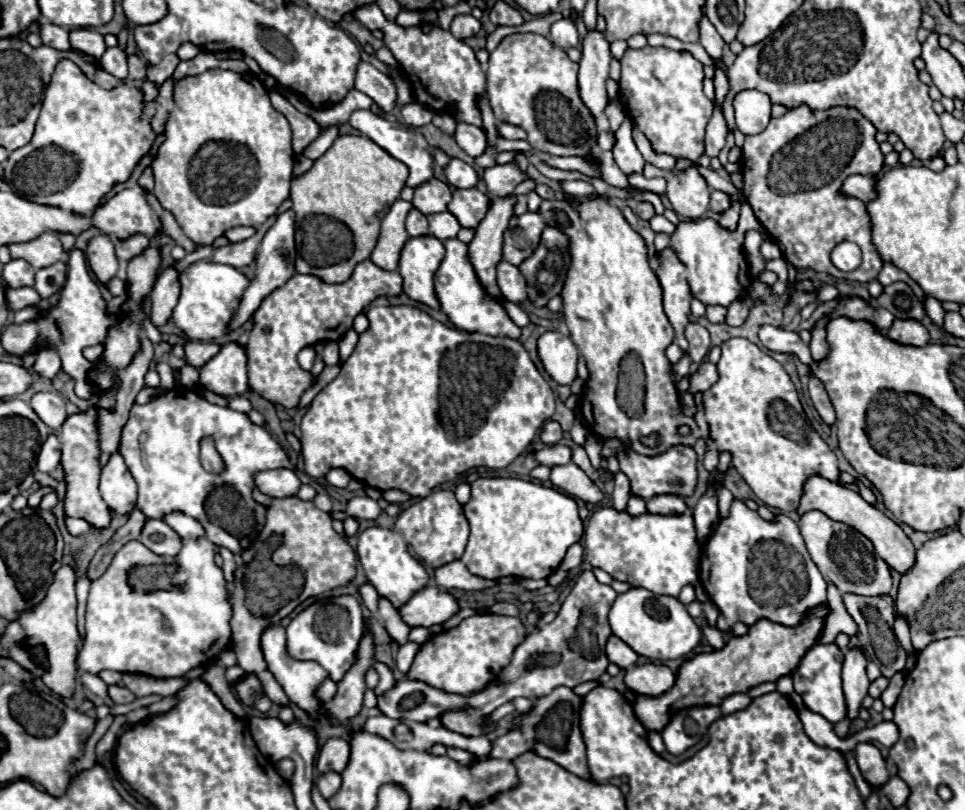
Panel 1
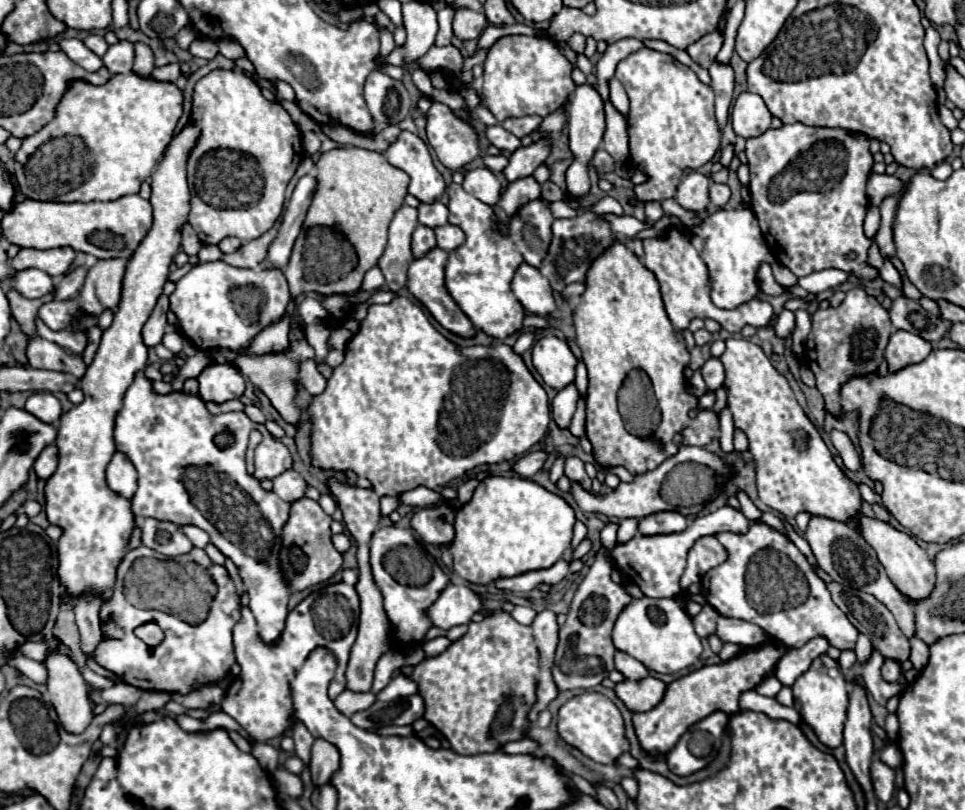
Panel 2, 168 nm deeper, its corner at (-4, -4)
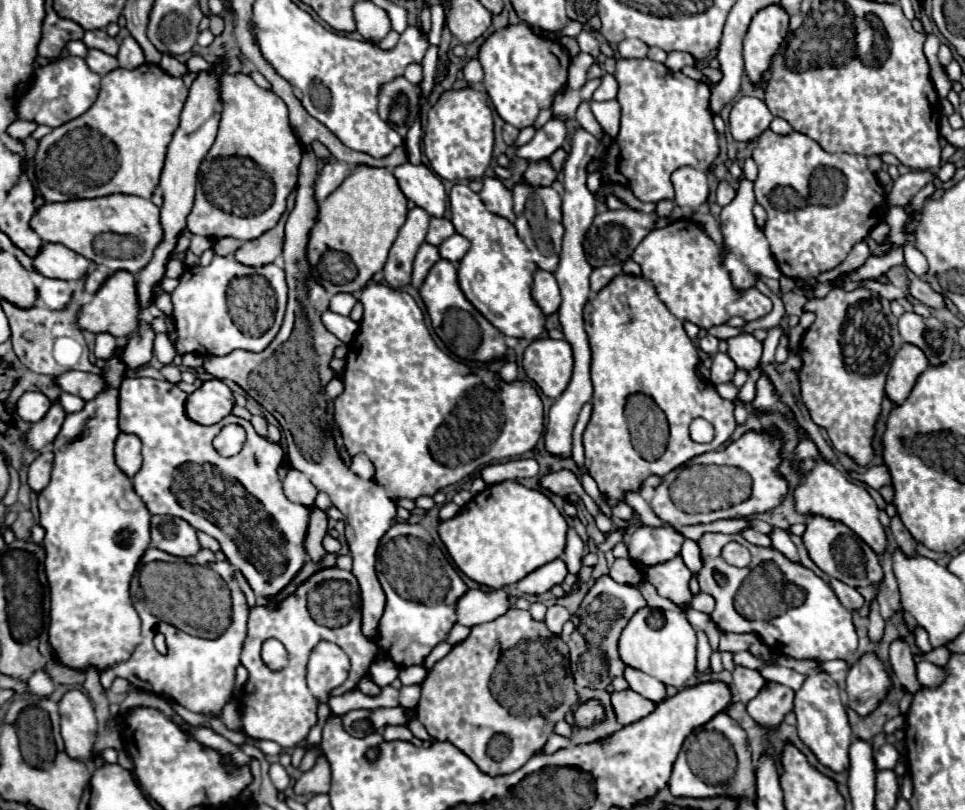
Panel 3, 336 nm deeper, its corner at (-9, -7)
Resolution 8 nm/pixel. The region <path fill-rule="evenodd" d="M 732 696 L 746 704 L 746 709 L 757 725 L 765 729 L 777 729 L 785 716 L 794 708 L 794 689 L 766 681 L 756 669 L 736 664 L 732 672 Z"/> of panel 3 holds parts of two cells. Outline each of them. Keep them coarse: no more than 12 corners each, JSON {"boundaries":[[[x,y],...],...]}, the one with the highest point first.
{"boundaries":[[[736,664],[732,696],[747,704],[768,681],[756,669]],[[768,681],[746,709],[777,729],[794,708],[794,689]]]}

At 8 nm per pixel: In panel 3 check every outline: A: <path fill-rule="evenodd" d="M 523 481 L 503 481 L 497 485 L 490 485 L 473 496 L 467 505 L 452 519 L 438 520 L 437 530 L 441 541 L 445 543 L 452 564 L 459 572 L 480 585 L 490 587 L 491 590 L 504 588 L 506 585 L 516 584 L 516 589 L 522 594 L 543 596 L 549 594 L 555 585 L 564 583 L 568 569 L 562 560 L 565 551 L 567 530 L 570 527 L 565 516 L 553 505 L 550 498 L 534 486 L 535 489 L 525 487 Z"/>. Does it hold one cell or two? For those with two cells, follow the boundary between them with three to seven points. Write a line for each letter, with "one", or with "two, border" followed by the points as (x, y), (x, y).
A: two, border (561, 558), (554, 558), (546, 562), (515, 583)

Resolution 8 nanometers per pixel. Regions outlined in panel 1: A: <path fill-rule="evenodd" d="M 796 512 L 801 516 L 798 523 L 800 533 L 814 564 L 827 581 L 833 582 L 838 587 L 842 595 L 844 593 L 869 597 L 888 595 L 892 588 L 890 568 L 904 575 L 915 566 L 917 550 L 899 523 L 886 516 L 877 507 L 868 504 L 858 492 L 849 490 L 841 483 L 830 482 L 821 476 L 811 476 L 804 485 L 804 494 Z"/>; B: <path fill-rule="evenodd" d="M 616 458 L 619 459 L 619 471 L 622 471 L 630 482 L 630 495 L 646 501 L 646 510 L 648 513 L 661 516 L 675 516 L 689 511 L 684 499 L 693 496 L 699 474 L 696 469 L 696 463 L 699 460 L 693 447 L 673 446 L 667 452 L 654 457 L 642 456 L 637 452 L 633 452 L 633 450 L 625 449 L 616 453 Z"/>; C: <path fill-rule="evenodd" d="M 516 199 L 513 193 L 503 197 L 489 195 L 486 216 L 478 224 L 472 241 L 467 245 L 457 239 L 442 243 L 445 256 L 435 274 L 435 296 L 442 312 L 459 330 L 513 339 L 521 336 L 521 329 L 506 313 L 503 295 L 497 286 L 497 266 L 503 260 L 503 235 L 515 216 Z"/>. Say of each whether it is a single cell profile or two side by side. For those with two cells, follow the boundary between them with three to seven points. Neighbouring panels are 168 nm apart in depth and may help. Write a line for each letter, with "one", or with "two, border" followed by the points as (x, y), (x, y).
A: two, border (801, 517), (808, 510), (818, 510), (850, 525), (872, 544), (874, 552), (890, 567)
B: two, border (683, 499), (674, 493), (663, 493), (653, 495), (646, 501)
C: two, border (467, 244), (469, 260), (483, 288), (488, 294), (502, 300)

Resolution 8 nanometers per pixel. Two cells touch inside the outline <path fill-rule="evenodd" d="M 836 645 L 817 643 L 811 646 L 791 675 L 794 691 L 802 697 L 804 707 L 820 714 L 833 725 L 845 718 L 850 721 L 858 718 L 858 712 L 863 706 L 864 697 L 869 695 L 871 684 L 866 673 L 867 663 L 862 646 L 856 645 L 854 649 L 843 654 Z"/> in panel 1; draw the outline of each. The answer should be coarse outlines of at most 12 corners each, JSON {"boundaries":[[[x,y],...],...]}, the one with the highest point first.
{"boundaries":[[[835,643],[811,646],[791,675],[804,707],[847,718]],[[862,646],[843,655],[847,718],[859,716],[871,681]]]}

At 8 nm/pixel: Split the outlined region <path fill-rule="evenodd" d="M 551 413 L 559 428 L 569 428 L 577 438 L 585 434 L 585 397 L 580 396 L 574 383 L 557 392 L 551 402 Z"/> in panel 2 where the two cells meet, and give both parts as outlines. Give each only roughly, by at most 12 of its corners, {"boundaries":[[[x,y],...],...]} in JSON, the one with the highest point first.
{"boundaries":[[[574,383],[551,402],[553,422],[569,428],[581,396]],[[585,397],[579,398],[569,430],[581,438],[585,434]]]}

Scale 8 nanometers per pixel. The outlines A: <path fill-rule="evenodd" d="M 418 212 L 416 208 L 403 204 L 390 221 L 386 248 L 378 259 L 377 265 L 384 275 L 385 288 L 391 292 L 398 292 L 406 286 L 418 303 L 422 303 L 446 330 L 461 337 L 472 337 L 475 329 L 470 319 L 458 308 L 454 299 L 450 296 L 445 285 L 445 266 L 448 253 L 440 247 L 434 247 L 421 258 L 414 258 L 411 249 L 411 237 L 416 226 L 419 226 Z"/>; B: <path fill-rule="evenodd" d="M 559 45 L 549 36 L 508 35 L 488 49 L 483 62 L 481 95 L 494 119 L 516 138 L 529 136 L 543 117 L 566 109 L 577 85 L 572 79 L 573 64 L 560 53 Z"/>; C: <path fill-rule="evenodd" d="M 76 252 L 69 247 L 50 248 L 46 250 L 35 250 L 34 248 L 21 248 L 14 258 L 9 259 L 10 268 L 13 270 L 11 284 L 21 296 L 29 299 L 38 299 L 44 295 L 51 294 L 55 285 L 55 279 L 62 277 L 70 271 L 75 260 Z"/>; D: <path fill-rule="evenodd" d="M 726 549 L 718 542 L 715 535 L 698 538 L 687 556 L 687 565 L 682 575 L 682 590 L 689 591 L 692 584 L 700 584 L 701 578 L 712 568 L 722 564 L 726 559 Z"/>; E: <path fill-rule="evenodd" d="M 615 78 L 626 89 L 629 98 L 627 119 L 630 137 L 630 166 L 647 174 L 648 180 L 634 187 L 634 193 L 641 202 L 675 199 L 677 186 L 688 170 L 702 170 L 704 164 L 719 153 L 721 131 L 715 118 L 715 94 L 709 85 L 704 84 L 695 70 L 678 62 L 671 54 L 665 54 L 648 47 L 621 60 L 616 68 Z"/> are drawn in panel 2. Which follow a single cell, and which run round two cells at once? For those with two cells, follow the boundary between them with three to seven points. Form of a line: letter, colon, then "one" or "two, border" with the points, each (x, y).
A: two, border (414, 258), (407, 267), (405, 285)
B: two, border (542, 117), (540, 115), (508, 117), (501, 123)
C: two, border (13, 270), (35, 267), (55, 278)
D: one
E: one

